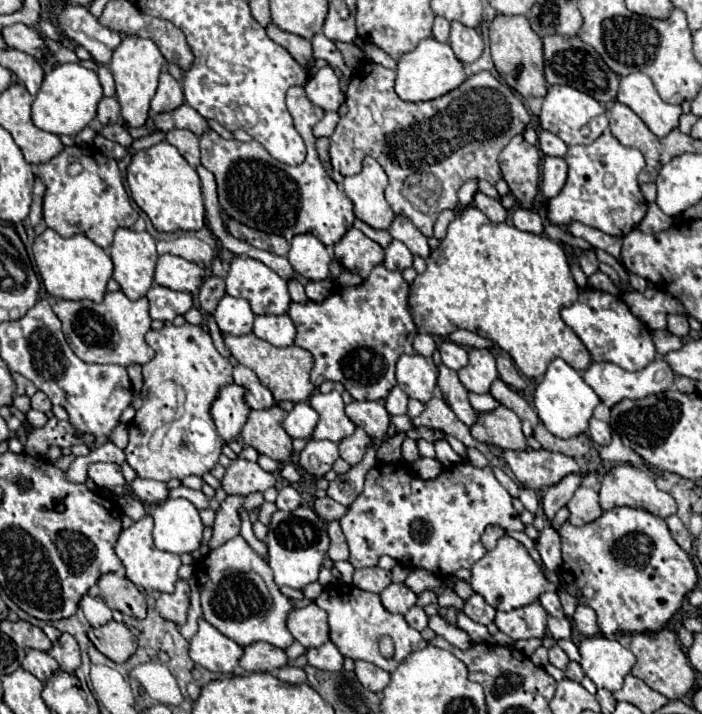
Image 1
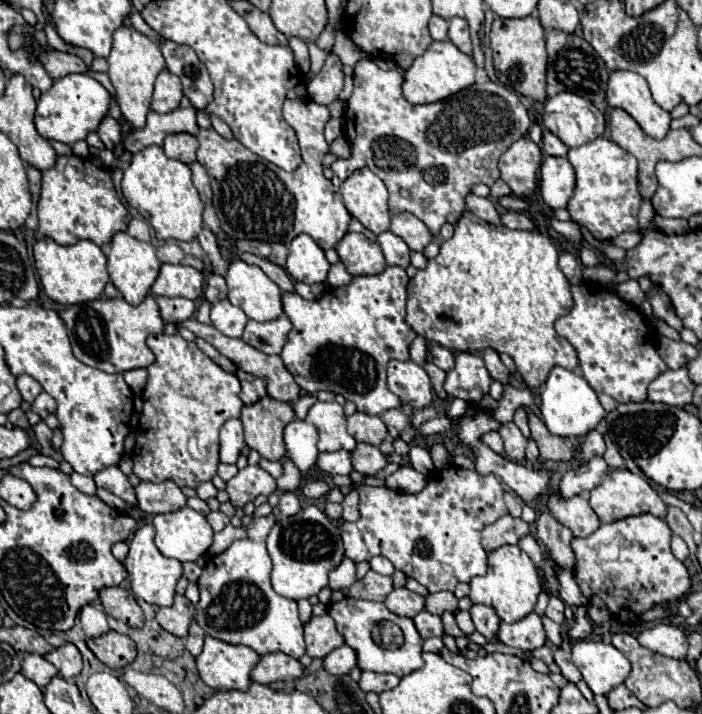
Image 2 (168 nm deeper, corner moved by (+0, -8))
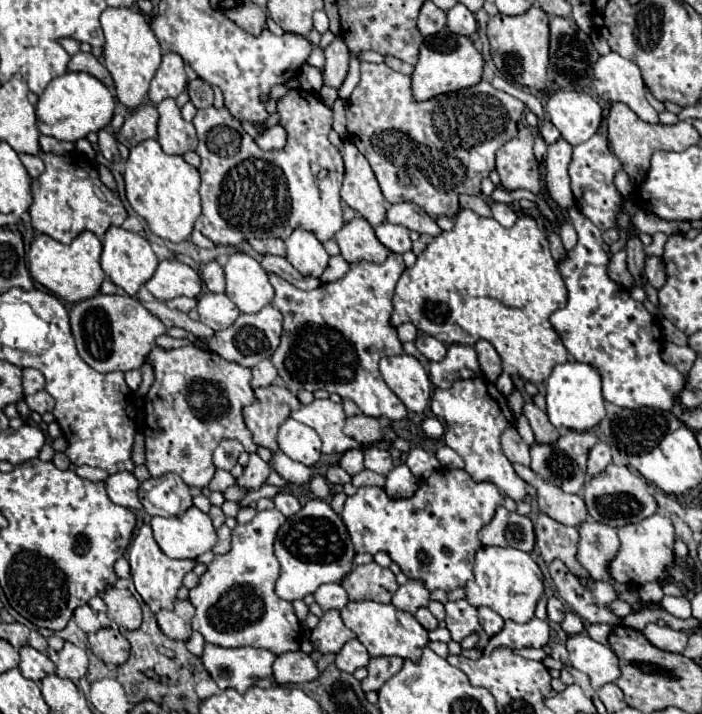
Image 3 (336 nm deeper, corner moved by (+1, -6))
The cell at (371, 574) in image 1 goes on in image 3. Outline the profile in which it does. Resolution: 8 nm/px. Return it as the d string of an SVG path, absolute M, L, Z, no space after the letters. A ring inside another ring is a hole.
M375 562L355 566L353 572L343 580L343 588L349 594L349 600L375 600L389 604L393 592L397 590L395 574L389 568L381 568Z

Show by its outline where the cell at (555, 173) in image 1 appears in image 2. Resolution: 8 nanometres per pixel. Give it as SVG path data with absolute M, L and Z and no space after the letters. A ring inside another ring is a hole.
M546 156L540 168L540 194L542 200L552 208L560 210L568 206L574 194L576 178L574 168L566 156Z

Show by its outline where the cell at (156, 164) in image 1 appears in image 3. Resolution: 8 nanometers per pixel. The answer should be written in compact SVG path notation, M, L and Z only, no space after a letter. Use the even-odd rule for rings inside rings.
M145 140L131 148L125 162L125 196L131 208L143 216L151 232L171 242L183 242L193 232L193 224L201 214L199 200L199 172L181 156L169 156L161 150L157 140Z

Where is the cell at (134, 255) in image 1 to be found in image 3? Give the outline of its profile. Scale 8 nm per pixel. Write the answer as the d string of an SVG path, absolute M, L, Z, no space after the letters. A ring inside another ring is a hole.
M111 226L105 234L105 244L103 244L103 254L101 254L101 268L103 272L111 278L111 282L119 288L123 288L129 296L135 296L137 290L155 274L157 270L157 256L151 250L151 244L141 238L139 234L133 234L129 230L123 230L119 226Z

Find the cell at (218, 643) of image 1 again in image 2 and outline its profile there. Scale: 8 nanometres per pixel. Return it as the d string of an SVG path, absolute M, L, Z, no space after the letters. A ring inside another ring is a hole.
M206 636L204 650L196 658L200 678L216 690L248 690L252 684L250 672L260 662L248 646L234 646Z

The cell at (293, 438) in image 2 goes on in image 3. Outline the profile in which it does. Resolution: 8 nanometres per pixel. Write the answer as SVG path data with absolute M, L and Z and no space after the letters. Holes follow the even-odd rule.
M293 418L281 424L277 442L281 452L305 466L313 466L321 456L321 440L317 432Z

